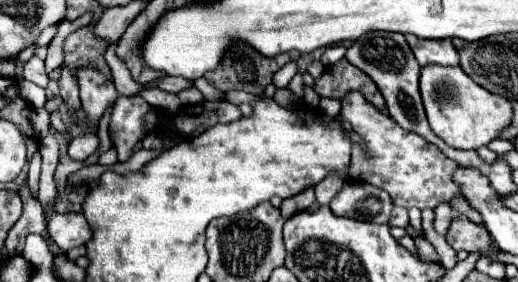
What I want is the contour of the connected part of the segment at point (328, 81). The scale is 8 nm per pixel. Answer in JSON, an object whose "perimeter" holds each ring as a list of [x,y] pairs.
{"perimeter":[[[345,57],[325,69],[325,73],[315,81],[315,91],[321,97],[329,97],[329,99],[341,99],[349,91],[359,91],[373,107],[377,109],[385,107],[383,105],[385,99],[381,97],[379,89],[373,85],[373,81],[369,81],[369,77],[361,73],[361,69],[349,65]]]}

